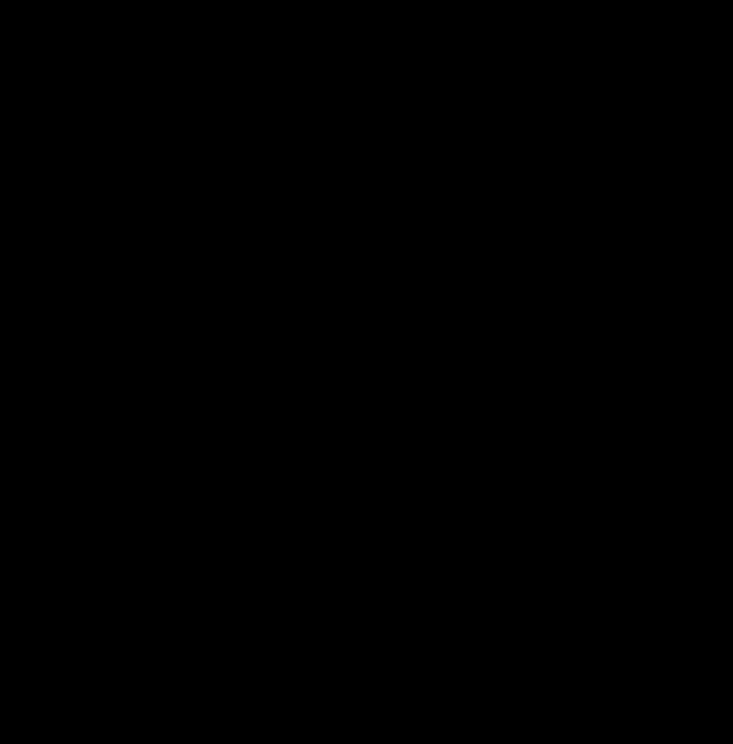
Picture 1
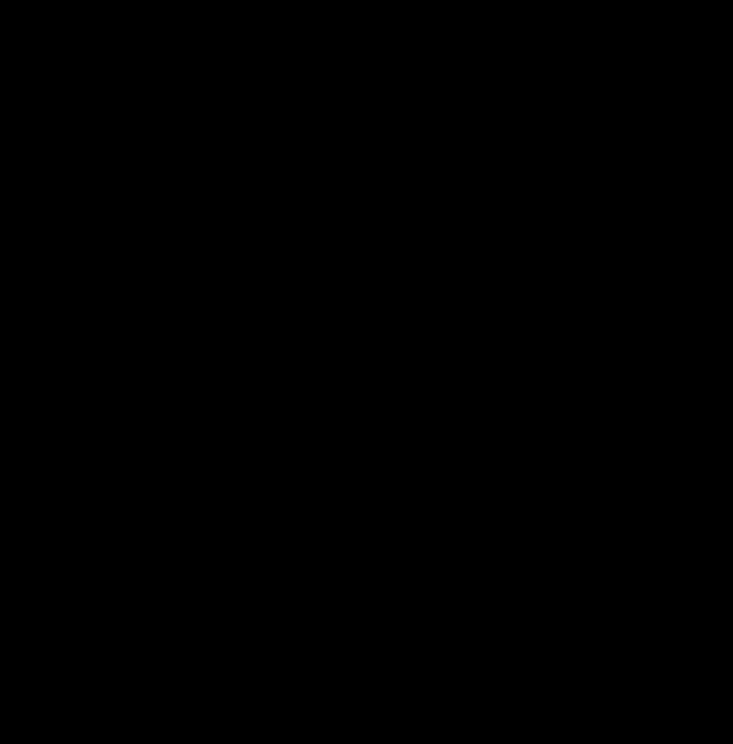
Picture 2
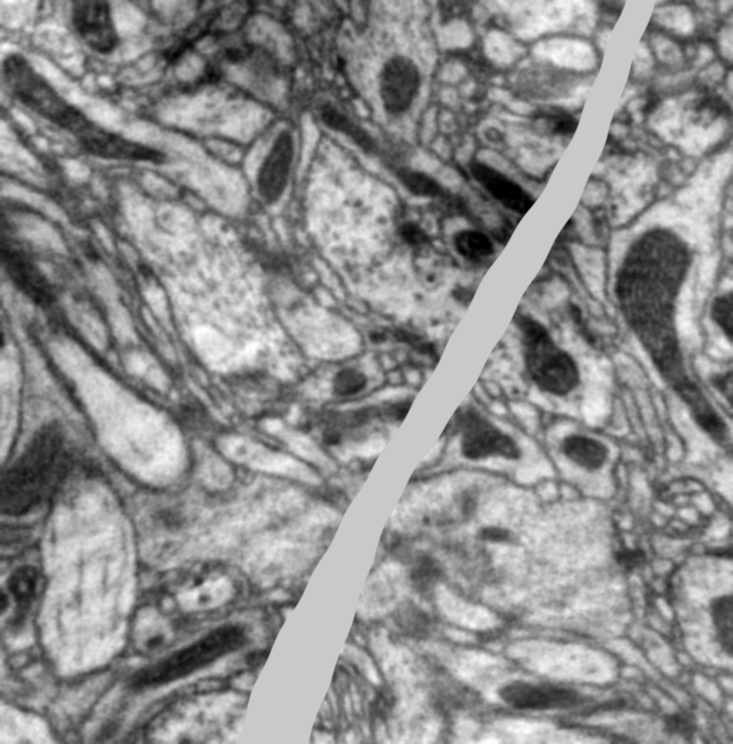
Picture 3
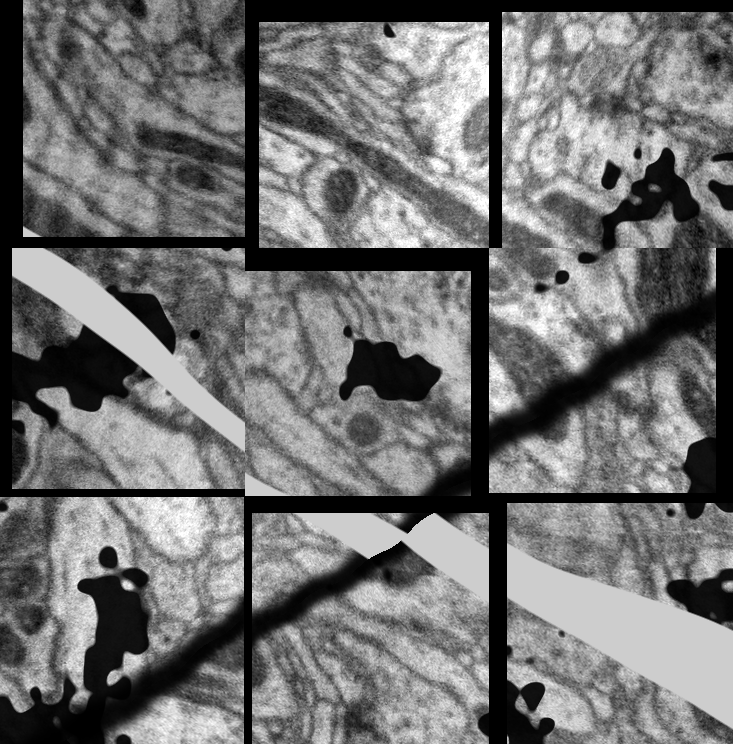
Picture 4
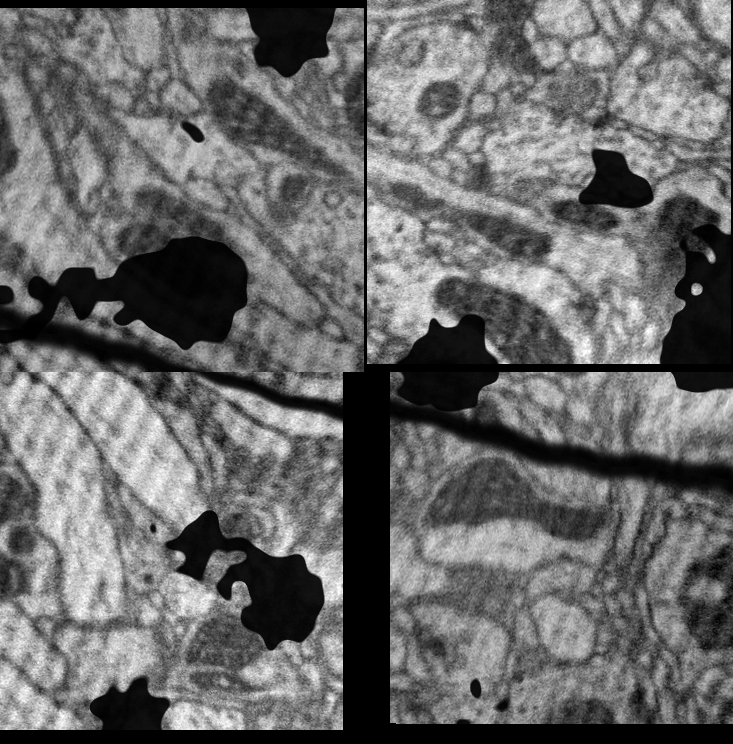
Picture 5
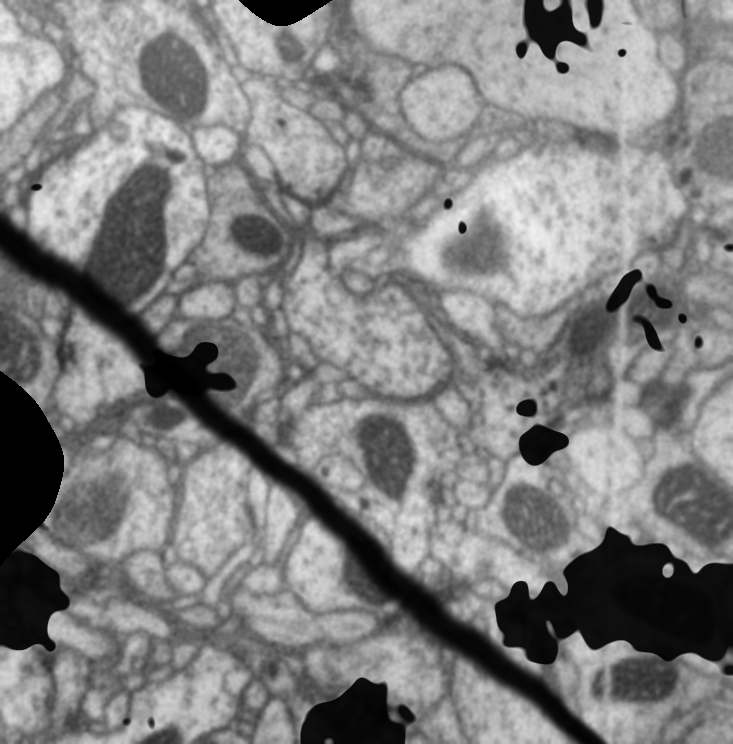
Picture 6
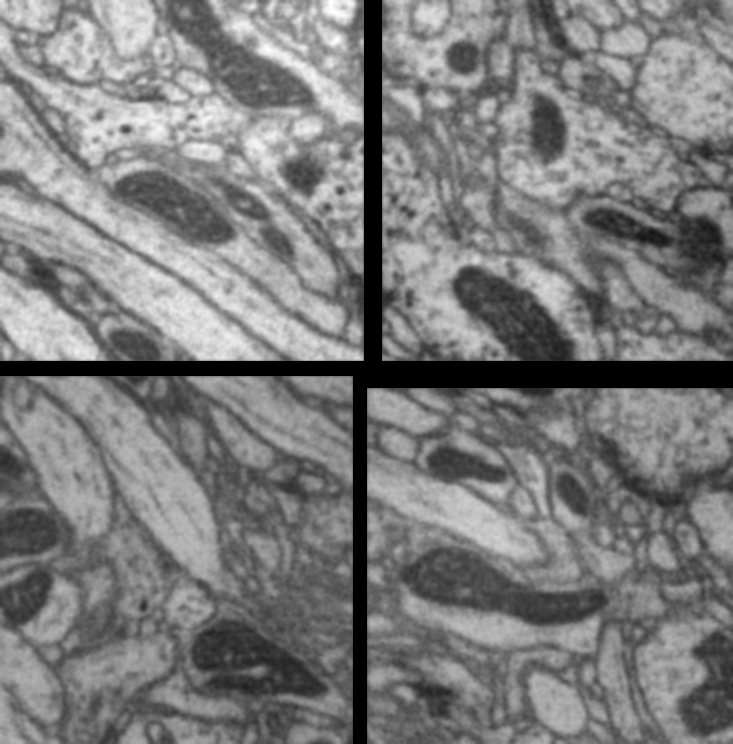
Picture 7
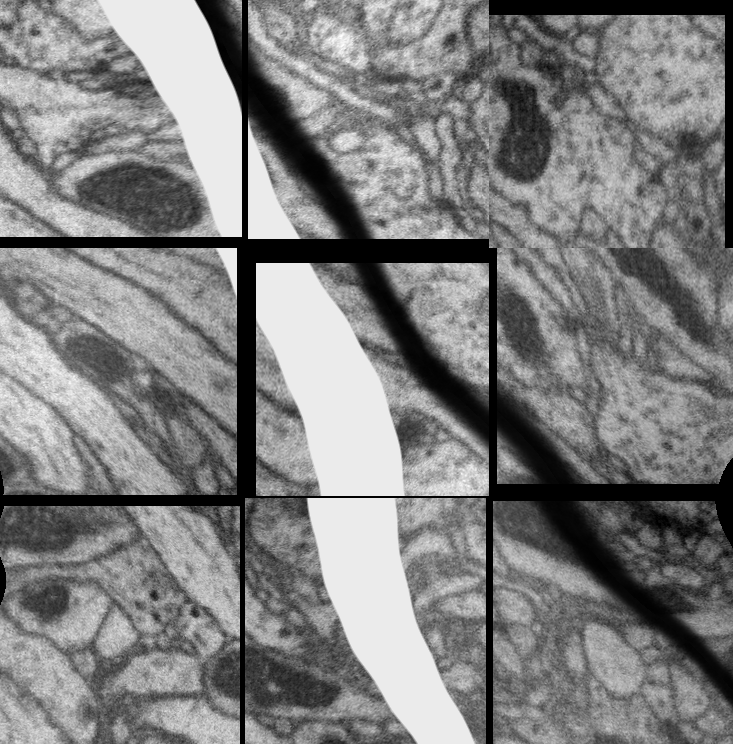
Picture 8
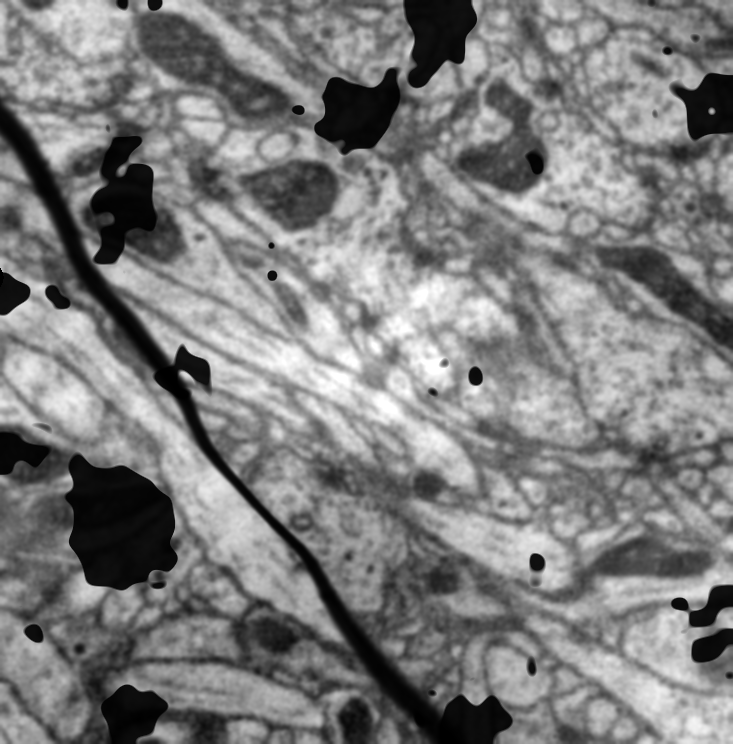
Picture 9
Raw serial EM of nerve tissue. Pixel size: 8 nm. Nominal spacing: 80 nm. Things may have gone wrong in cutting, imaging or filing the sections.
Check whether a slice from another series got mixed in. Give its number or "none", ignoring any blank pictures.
6

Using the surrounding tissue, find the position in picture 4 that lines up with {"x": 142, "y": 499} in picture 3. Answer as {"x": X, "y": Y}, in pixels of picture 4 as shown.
{"x": 147, "y": 545}

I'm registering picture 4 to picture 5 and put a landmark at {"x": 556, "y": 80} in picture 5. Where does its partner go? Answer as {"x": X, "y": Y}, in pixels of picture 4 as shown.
{"x": 584, "y": 59}

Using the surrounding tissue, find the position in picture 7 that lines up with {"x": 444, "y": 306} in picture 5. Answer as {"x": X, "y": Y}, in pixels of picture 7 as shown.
{"x": 459, "y": 296}

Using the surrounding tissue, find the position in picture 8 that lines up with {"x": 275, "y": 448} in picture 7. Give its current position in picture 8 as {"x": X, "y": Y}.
{"x": 302, "y": 490}

